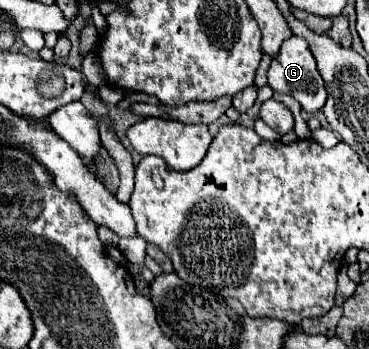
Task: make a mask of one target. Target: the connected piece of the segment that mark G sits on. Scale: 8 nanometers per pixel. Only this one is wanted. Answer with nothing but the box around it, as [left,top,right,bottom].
[269,37,327,113]

